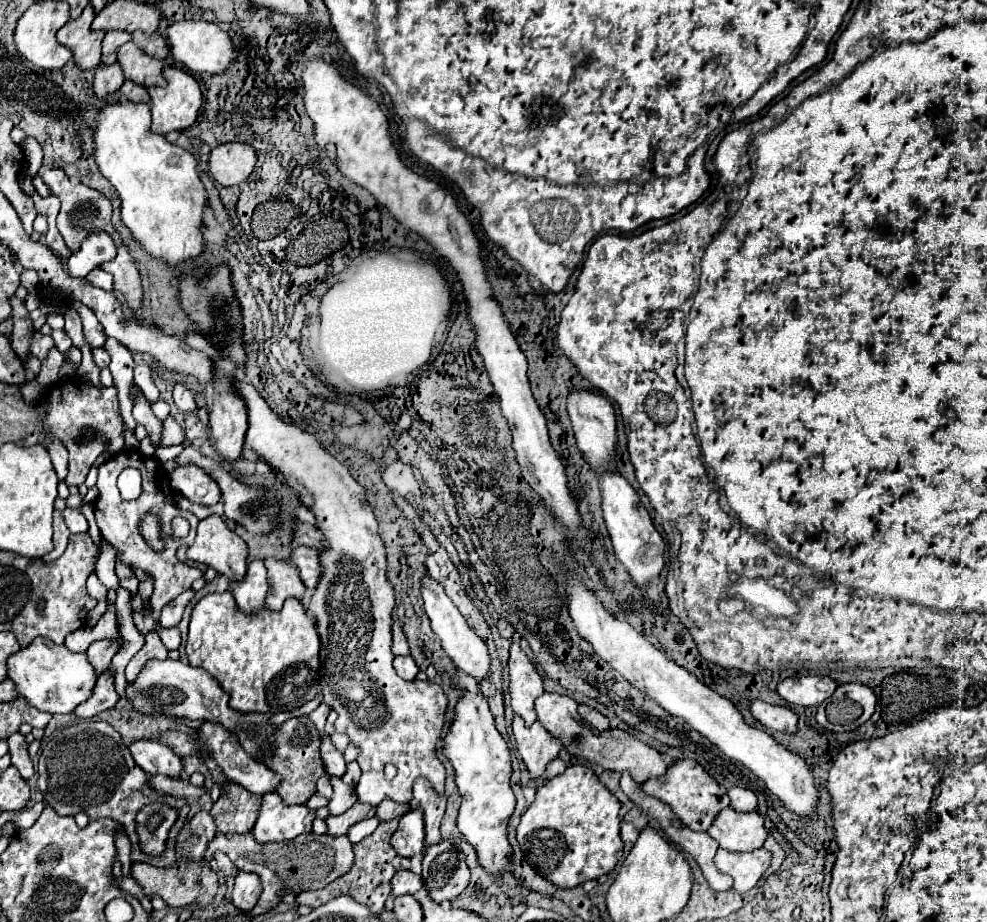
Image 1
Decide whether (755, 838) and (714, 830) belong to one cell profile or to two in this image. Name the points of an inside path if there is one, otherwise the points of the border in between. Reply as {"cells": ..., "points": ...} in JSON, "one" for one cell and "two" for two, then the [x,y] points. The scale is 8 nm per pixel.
{"cells":"one","points":[[727,837]]}

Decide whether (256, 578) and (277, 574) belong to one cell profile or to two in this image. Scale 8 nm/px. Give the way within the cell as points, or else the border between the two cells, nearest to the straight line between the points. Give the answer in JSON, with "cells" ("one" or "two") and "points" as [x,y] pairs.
{"cells":"two","points":[[264,561],[264,564],[266,565],[268,571],[267,579],[269,584],[269,590],[268,595],[266,596],[265,607]]}

